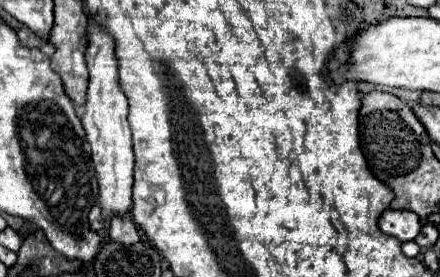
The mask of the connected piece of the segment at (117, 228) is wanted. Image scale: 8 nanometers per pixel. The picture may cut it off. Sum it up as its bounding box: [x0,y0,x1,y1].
[111,217,141,245]

